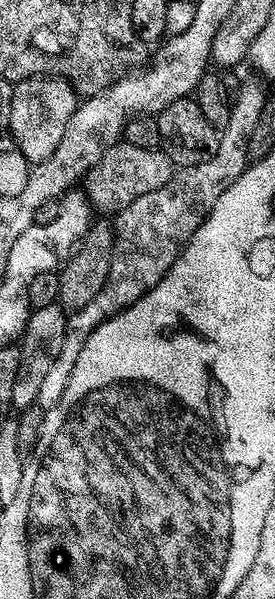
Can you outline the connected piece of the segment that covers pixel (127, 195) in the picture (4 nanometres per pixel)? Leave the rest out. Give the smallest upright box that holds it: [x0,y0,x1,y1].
[84,142,174,213]

